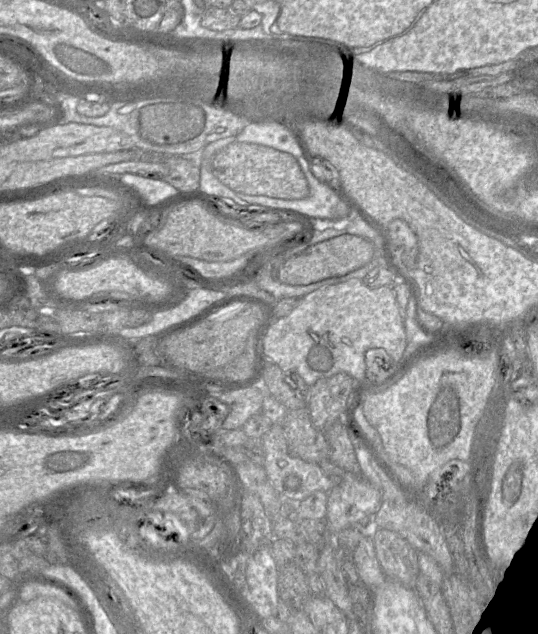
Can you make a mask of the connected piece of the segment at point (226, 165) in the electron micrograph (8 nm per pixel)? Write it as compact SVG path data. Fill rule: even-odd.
M234 142L218 152L212 162L213 174L234 192L276 199L297 200L309 195L308 182L297 160L271 147Z

